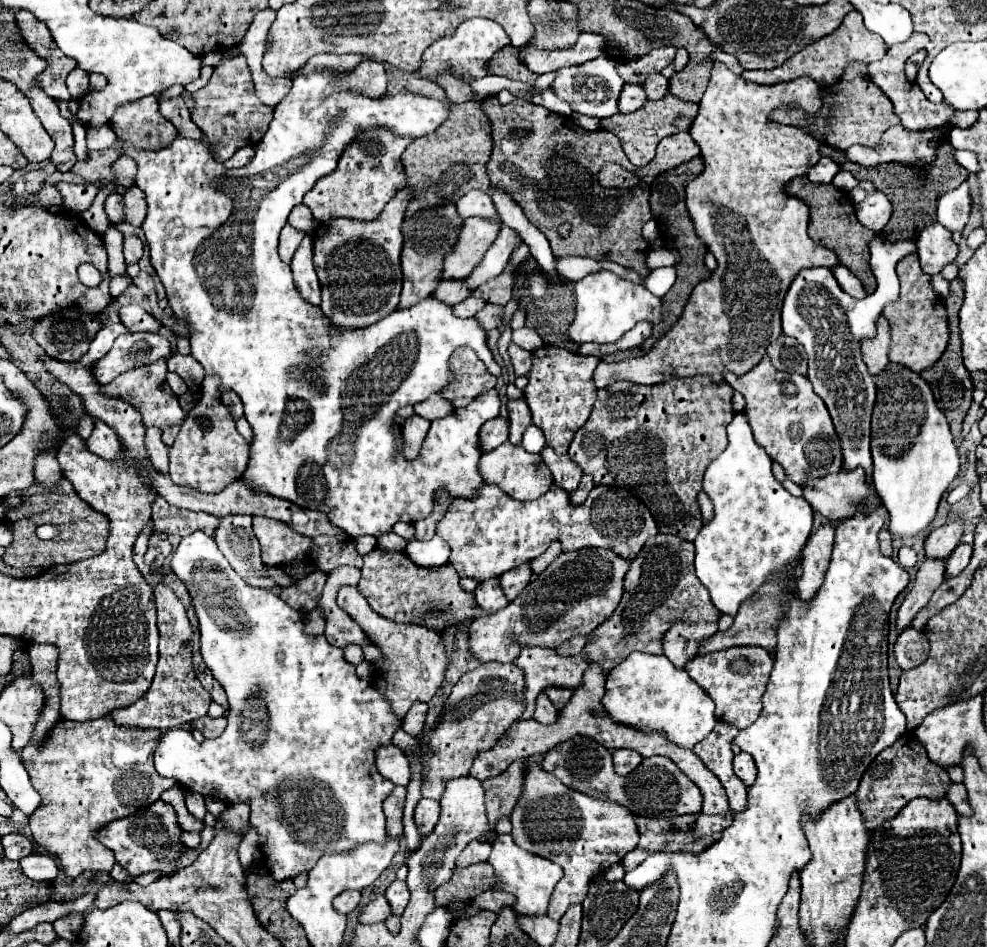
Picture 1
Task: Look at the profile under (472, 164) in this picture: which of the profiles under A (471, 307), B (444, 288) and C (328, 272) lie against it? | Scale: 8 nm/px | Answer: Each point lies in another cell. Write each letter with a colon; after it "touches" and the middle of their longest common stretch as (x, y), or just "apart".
A: apart
B: apart
C: touches (408, 201)

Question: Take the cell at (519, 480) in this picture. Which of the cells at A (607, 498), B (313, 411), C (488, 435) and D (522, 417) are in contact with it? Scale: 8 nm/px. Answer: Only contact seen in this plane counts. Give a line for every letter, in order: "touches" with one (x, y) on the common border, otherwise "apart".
A: touches (515, 498)
B: touches (477, 467)
C: touches (495, 447)
D: touches (513, 442)

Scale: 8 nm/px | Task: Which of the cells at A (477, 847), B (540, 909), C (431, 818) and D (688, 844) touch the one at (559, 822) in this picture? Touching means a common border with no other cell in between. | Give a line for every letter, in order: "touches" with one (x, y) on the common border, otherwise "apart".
A: apart
B: touches (535, 854)
C: apart
D: touches (638, 839)

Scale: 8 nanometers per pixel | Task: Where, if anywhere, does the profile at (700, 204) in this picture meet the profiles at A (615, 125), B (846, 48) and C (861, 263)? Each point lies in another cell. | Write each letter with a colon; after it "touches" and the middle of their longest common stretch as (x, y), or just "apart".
A: touches (695, 116)
B: touches (781, 81)
C: touches (809, 218)

